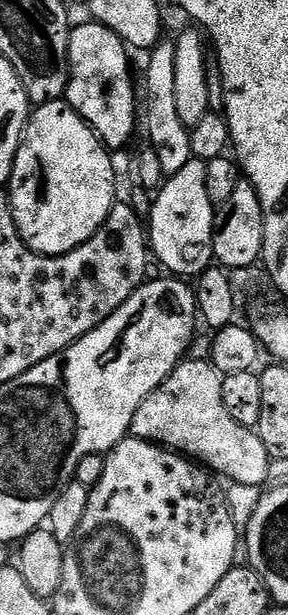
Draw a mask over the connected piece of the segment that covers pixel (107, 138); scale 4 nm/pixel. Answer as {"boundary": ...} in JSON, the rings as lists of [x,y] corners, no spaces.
{"boundary":[[[85,20],[81,26],[73,25],[68,32],[68,89],[66,91],[66,101],[70,108],[74,108],[74,112],[78,112],[78,116],[82,116],[82,120],[88,125],[98,136],[98,140],[104,146],[107,146],[109,151],[117,152],[132,138],[132,133],[138,130],[138,86],[132,83],[132,70],[128,67],[128,54],[130,55],[129,47],[124,45],[124,41],[114,32],[110,32],[110,28],[106,28],[102,24],[91,20]]]}

